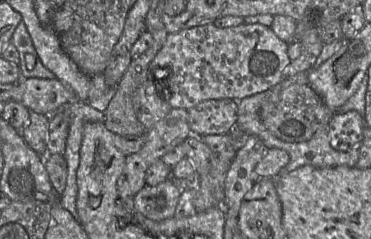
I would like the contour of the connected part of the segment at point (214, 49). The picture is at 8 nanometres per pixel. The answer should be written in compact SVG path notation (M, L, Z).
M206 24L206 25L199 25L196 27L191 27L188 29L181 30L176 33L168 34L166 41L162 48L158 51L156 56L149 64L147 80L152 81L153 75L157 78L159 77L157 72L166 71L170 74L170 78L165 80L165 84L169 88L171 92L171 98L169 101L166 101L170 104L170 106L175 108L181 108L185 110L189 110L192 107L196 106L202 101L209 100L209 99L233 99L234 101L238 101L240 99L253 96L255 94L264 92L273 86L280 83L283 78L283 71L291 62L287 54L289 43L286 43L279 39L275 33L271 30L270 27L264 26L261 24L241 24L233 27L228 28L220 28L215 26L214 24Z

